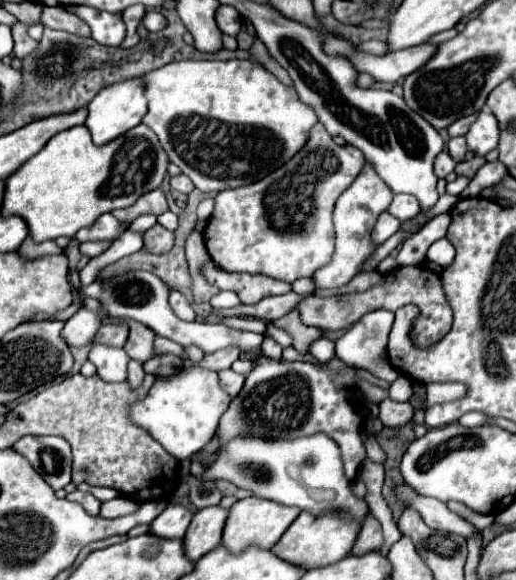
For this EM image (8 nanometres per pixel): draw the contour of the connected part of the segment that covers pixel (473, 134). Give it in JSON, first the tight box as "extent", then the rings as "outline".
{"extent":[465,106,499,156],"outline":[[[485,106],[479,114],[477,120],[469,126],[469,132],[465,134],[467,146],[471,152],[477,156],[485,156],[489,150],[493,150],[499,142],[499,126],[493,116],[493,112]]]}

